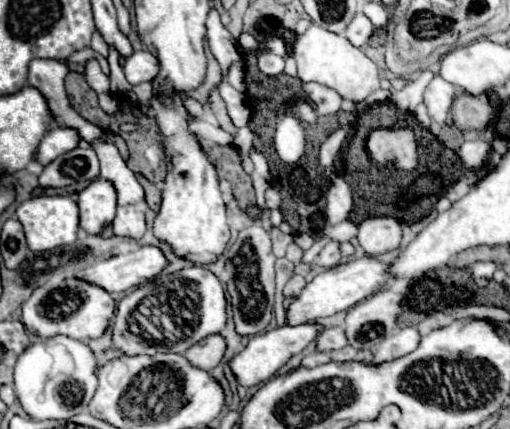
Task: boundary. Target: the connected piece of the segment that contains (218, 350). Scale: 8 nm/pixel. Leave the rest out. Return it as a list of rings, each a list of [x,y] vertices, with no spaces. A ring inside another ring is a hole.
[[[211,334],[201,342],[197,342],[195,346],[191,346],[185,352],[185,358],[189,362],[195,362],[195,366],[203,370],[213,370],[221,362],[225,350],[227,350],[227,340],[221,334]]]

